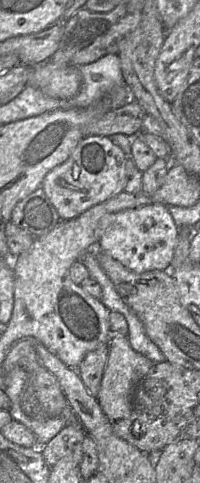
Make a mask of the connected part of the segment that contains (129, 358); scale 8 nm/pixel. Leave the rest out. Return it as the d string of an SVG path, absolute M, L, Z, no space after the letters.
M112 335L109 341L108 359L100 389L96 396L102 411L111 422L128 417L132 411L132 395L136 385L149 373L154 364L130 346L125 335Z

